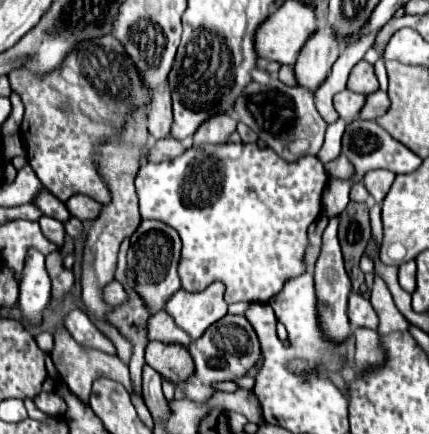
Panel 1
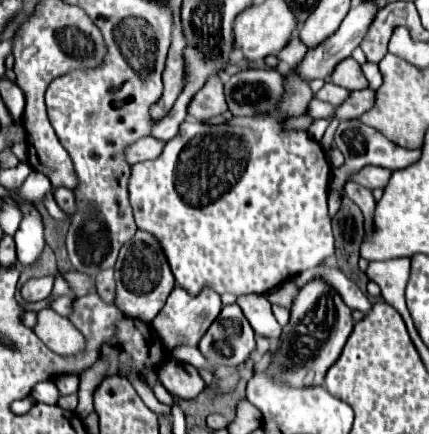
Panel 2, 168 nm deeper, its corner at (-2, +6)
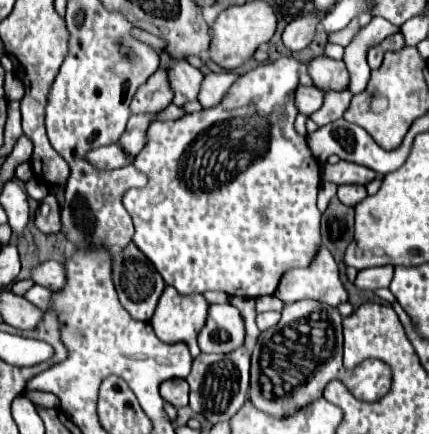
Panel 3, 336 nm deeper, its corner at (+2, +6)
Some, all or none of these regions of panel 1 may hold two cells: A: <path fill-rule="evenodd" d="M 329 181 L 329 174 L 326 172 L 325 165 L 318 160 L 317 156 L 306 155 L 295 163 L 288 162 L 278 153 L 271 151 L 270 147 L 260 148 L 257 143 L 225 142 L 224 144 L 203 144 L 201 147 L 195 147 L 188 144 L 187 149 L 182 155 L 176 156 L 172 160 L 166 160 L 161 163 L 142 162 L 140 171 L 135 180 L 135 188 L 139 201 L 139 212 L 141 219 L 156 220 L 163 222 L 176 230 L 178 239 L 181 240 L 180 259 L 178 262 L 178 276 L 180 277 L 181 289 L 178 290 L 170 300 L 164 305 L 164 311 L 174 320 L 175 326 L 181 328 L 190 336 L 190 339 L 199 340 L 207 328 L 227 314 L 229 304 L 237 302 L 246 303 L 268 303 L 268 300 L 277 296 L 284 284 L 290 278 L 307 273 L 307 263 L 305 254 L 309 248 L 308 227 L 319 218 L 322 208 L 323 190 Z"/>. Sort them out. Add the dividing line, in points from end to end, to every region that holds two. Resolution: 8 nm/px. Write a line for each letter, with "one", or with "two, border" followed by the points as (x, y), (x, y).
A: two, border (181, 289), (199, 291), (218, 280), (224, 287), (223, 300), (228, 305)

